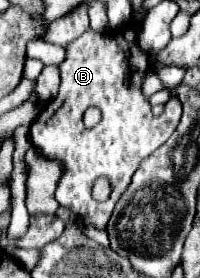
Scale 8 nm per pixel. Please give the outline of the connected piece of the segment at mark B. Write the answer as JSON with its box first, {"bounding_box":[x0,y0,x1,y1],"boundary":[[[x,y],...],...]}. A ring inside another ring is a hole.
{"bounding_box":[30,25,180,231],"boundary":[[[138,25],[126,27],[114,35],[86,31],[66,47],[66,59],[60,63],[60,91],[56,99],[46,103],[30,127],[30,141],[38,153],[64,163],[64,173],[56,187],[56,201],[68,207],[76,217],[88,219],[88,223],[100,231],[106,231],[114,205],[136,171],[132,169],[134,163],[142,163],[142,159],[158,149],[180,121],[180,113],[152,115],[141,90],[144,73],[150,70],[148,54],[138,47]],[[120,39],[126,39],[124,49],[120,49]],[[88,107],[102,109],[102,121],[94,129],[86,129],[82,123],[82,115]],[[98,177],[110,181],[112,193],[108,201],[96,201],[92,197],[92,187]]]}

